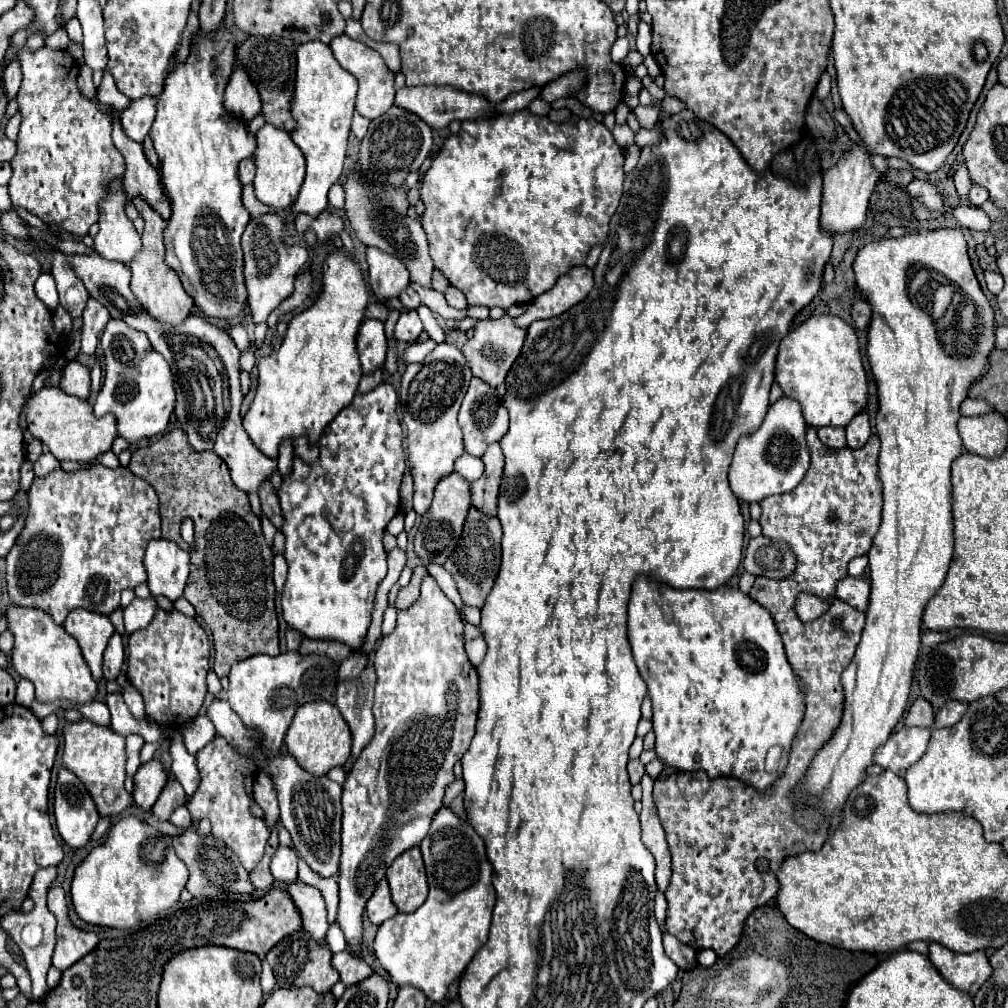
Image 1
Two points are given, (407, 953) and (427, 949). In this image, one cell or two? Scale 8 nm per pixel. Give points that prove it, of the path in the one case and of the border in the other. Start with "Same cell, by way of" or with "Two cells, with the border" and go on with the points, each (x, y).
Same cell, by way of (416, 950)

